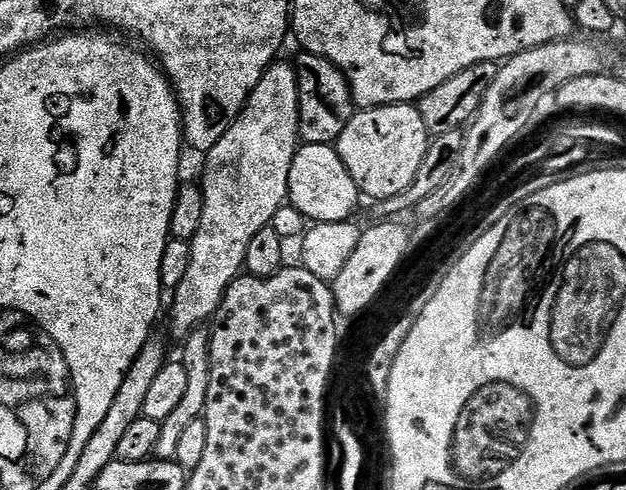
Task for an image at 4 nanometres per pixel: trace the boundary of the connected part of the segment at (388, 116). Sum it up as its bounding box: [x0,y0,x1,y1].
[334,103,429,202]

